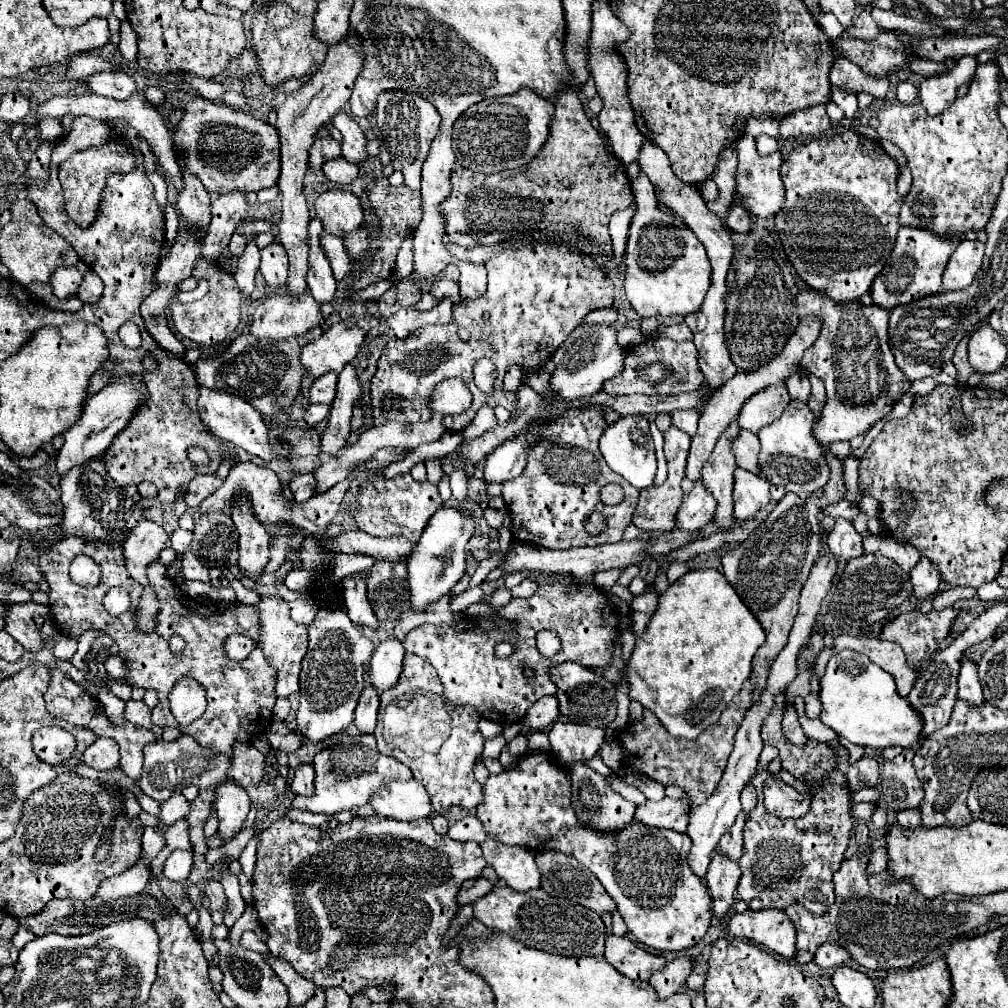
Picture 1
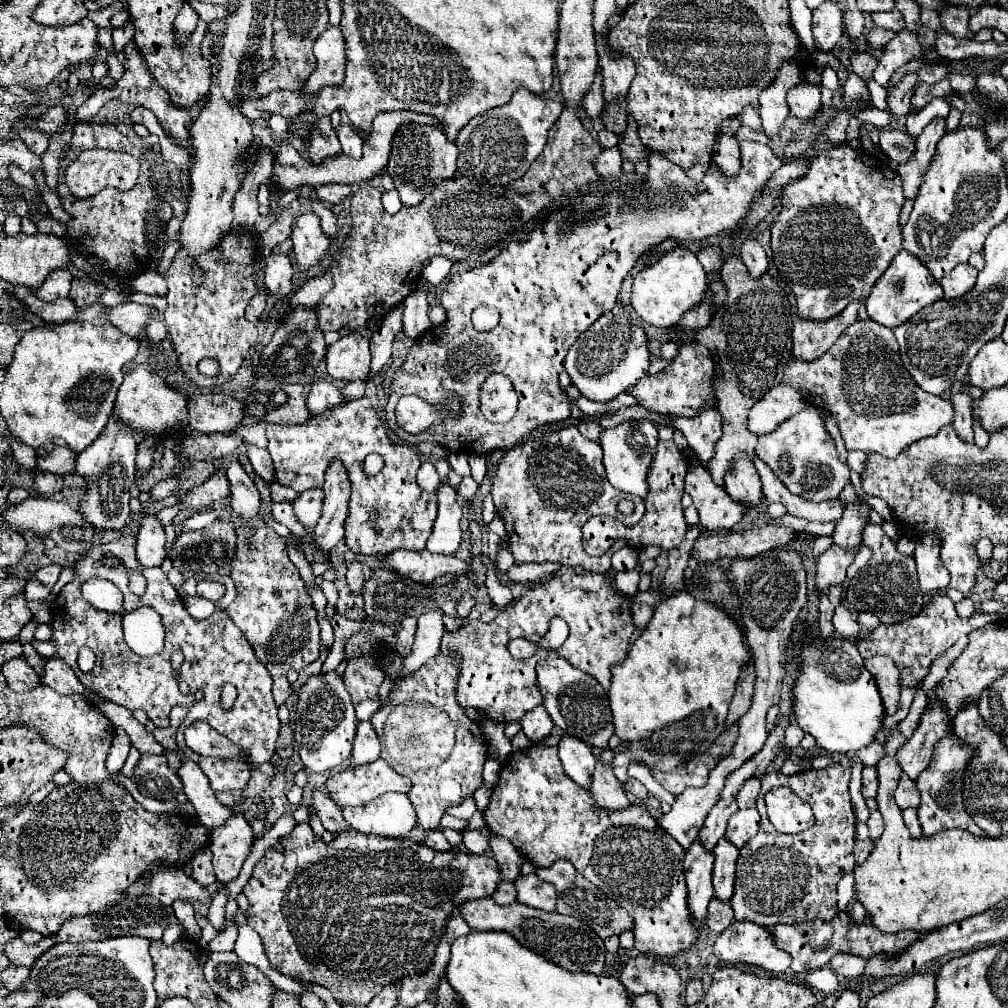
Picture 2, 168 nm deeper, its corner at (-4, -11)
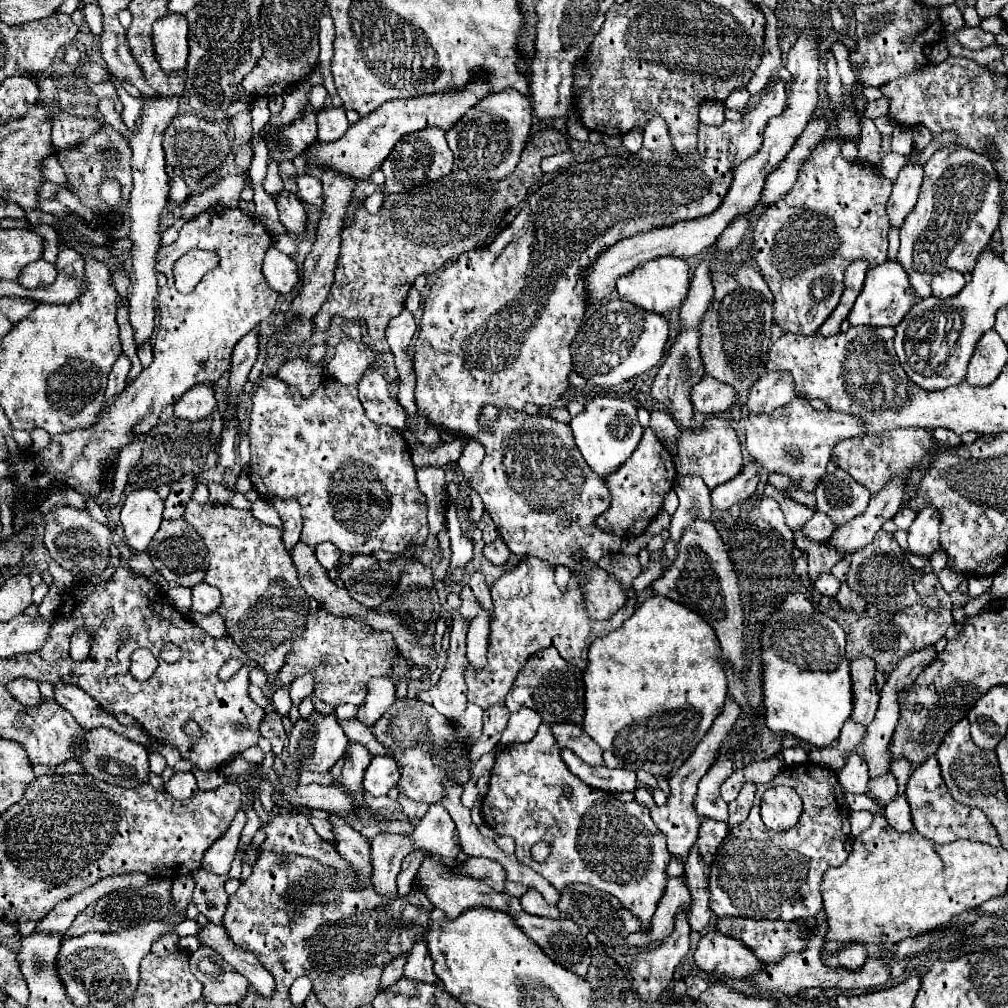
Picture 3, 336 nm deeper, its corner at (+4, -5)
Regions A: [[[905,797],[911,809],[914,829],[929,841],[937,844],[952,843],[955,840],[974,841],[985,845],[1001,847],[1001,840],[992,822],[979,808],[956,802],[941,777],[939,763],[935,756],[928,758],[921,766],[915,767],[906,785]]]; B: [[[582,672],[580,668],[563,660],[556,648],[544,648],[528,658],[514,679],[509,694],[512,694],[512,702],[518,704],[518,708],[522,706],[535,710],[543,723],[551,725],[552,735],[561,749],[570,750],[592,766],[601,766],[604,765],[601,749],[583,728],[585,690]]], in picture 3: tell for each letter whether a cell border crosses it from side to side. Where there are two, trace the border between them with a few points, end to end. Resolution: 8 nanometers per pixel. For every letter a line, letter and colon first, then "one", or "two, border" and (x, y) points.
A: one
B: two, border (550, 724), (567, 721), (582, 725)

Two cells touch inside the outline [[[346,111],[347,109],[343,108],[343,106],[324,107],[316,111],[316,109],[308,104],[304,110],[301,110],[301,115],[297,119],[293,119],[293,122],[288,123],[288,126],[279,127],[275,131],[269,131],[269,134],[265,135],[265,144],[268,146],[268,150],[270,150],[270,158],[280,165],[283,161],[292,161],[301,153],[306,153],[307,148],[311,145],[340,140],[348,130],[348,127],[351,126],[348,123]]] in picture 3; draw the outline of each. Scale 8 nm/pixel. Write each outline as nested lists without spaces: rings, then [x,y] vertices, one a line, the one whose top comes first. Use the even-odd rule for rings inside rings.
[[[310,104],[301,110],[301,115],[286,127],[279,127],[265,135],[265,144],[270,150],[270,158],[278,165],[283,161],[292,161],[307,148],[315,145],[317,137],[316,109]]]
[[[331,106],[317,110],[317,137],[315,145],[336,142],[344,136],[351,126],[346,117],[347,109],[343,106]]]

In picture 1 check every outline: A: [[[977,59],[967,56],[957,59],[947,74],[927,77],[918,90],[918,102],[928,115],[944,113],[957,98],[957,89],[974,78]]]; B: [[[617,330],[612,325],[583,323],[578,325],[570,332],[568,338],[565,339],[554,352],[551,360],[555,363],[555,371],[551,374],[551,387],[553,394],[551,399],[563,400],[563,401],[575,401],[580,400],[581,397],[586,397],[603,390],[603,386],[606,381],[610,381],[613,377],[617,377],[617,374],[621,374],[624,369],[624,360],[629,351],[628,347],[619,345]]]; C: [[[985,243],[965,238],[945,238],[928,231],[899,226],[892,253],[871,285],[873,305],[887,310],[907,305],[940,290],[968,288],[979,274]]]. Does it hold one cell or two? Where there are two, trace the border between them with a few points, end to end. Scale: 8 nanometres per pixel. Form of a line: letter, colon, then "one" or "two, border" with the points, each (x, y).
A: one
B: one
C: two, border (961, 238), (952, 251), (941, 274), (940, 285), (942, 289)

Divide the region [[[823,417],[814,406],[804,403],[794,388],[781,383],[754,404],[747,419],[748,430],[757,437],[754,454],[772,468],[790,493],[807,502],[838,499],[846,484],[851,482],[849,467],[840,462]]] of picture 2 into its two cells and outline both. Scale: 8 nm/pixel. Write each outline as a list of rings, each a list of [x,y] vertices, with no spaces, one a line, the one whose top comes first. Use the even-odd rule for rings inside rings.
[[[778,384],[770,389],[749,411],[747,428],[757,436],[769,434],[785,420],[806,407],[802,396],[794,388]]]
[[[806,405],[773,432],[757,436],[754,454],[772,468],[790,493],[807,502],[838,499],[846,484],[851,482],[849,467],[840,462],[835,442],[824,427],[823,417],[822,412],[814,406]]]

